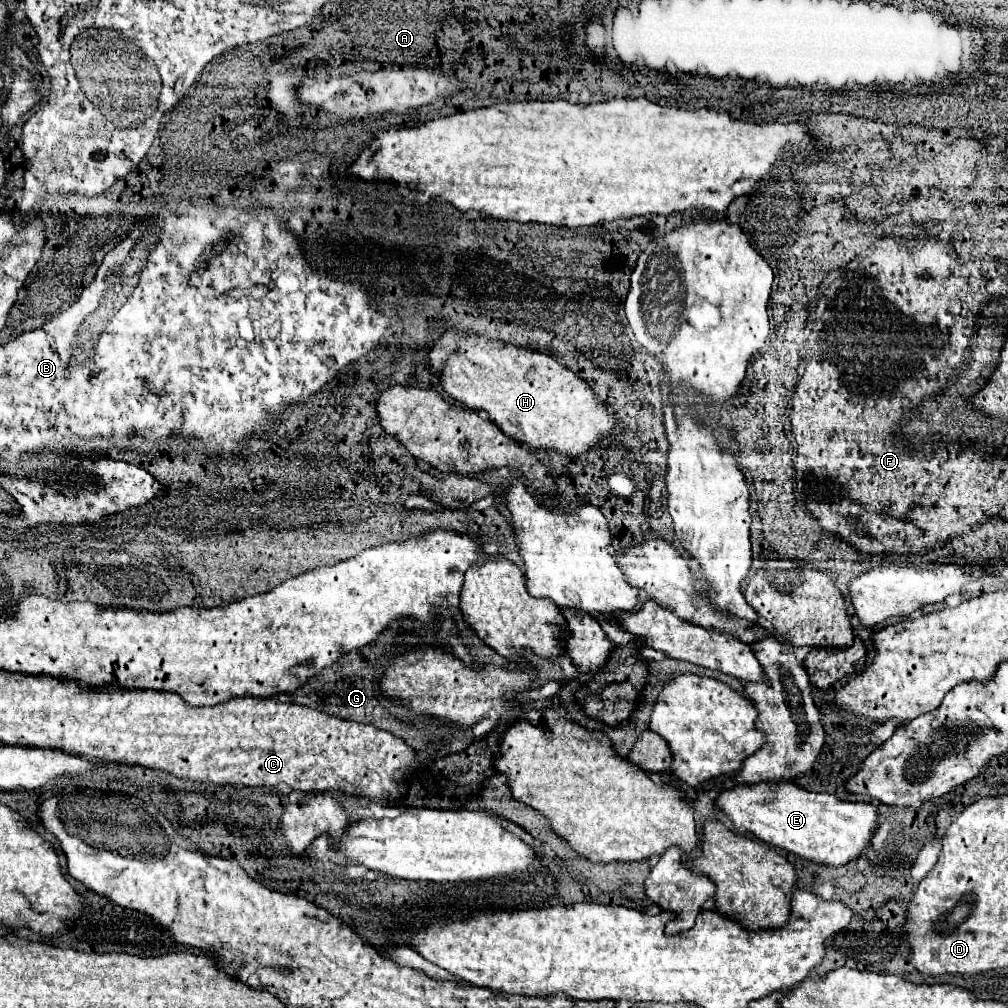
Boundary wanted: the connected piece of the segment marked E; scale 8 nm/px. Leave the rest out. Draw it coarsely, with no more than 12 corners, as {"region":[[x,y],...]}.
{"region":[[795,783],[717,797],[735,827],[821,865],[861,857],[877,807]]}

